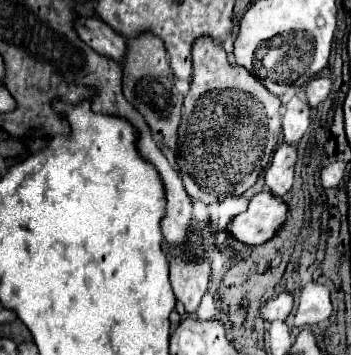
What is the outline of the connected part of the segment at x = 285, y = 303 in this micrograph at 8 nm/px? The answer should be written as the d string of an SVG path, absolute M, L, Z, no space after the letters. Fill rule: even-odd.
M284 291L284 293L280 293L276 299L268 301L268 303L260 309L260 315L262 315L264 319L268 319L268 321L276 321L276 319L286 321L288 315L292 313L292 309L294 309L294 297L292 297L288 291Z

